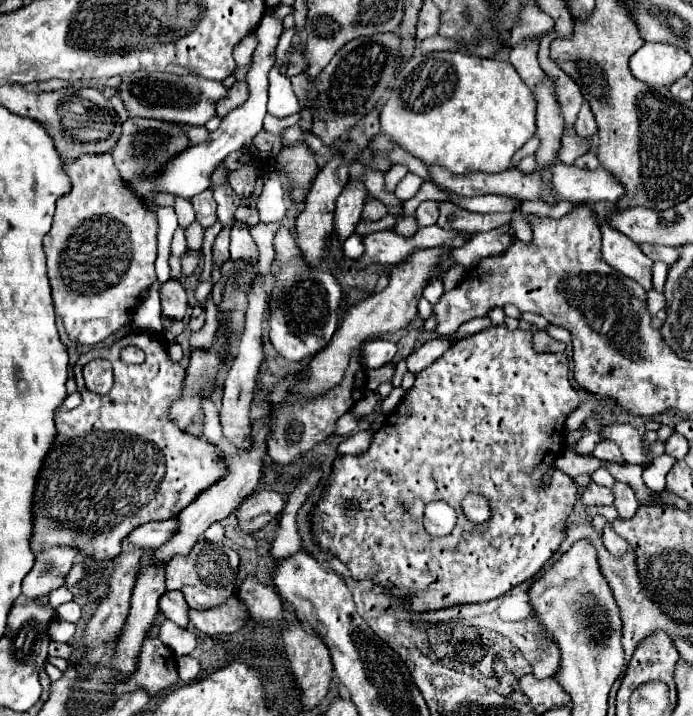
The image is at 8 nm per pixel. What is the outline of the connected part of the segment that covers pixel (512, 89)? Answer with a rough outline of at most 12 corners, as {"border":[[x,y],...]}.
{"border":[[416,53],[380,129],[428,167],[500,173],[536,133],[508,61]]}

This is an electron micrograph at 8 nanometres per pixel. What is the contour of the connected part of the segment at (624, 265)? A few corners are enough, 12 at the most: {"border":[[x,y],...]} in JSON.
{"border":[[600,225],[604,261],[652,289],[652,259],[624,233]]}

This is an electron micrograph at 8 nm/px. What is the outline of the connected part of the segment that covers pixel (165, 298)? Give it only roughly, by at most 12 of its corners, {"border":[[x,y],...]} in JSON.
{"border":[[180,281],[160,289],[162,313],[184,319],[188,293]]}

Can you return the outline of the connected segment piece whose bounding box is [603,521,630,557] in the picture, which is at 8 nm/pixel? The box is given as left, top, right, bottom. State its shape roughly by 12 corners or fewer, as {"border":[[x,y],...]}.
{"border":[[609,521],[603,529],[603,542],[615,557],[630,548],[628,543],[613,531]]}

